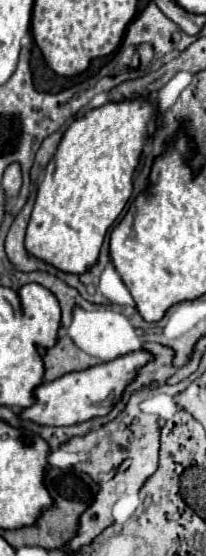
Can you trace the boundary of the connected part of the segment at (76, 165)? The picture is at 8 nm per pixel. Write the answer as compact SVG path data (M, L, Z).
M148 100L118 102L118 104L108 102L100 108L86 112L84 118L76 118L68 126L54 158L46 168L44 180L38 186L36 204L26 232L26 250L32 256L56 266L58 270L74 272L74 274L80 274L88 266L96 264L106 230L114 224L118 214L132 198L132 176L146 142L150 118L156 122L158 114L152 112L152 102Z

